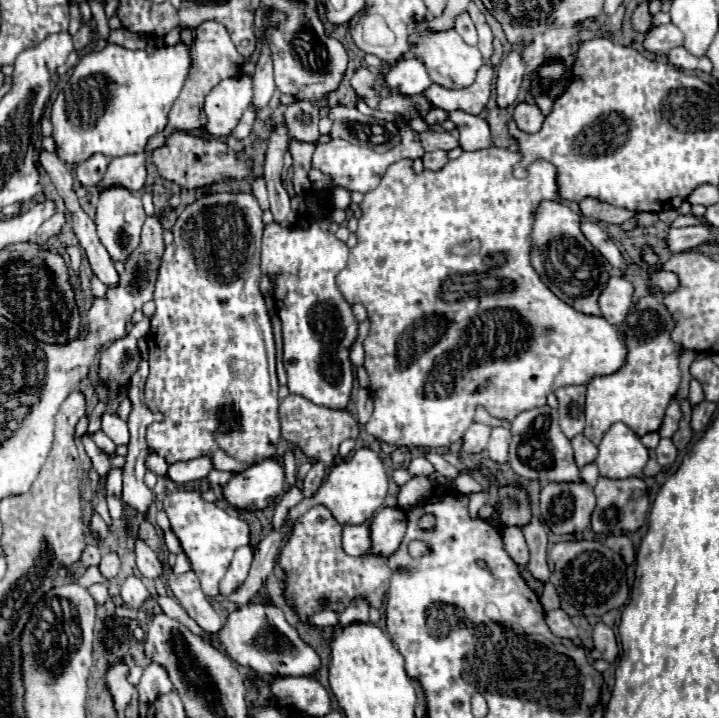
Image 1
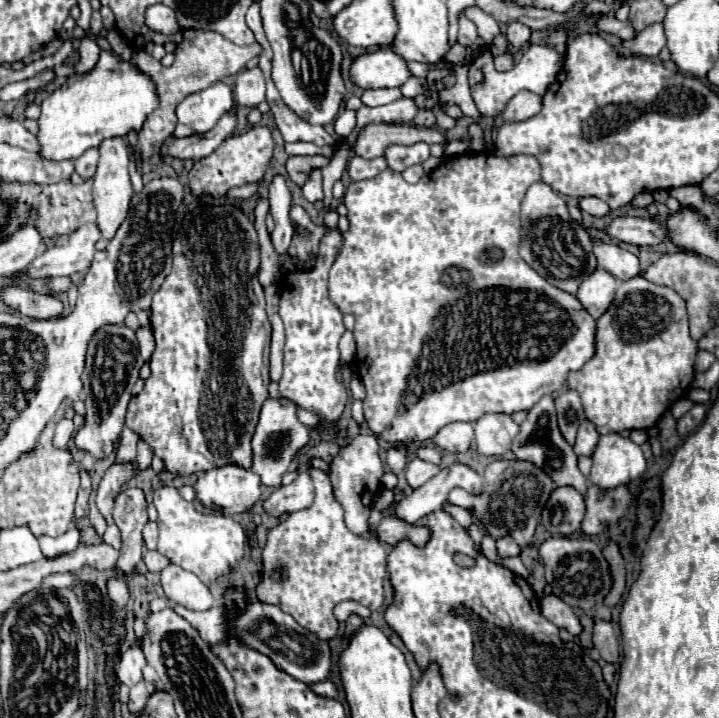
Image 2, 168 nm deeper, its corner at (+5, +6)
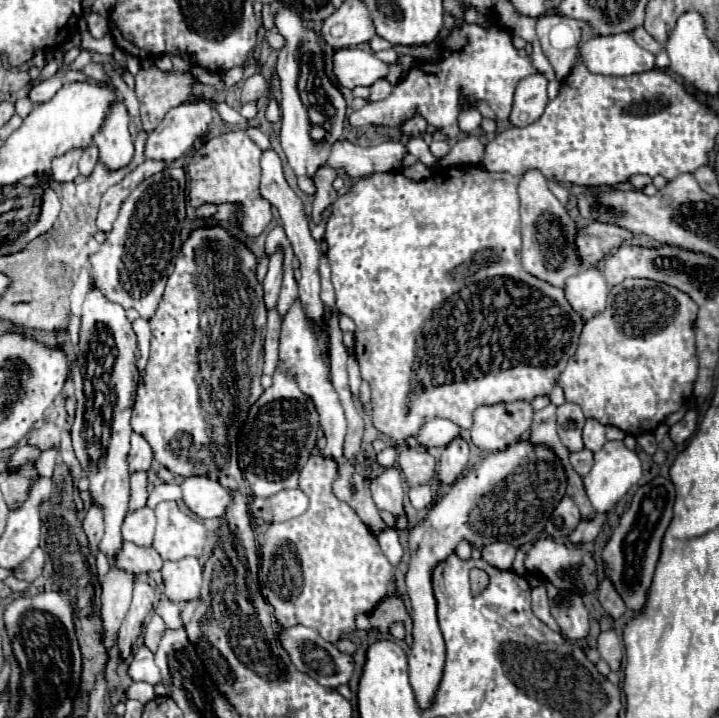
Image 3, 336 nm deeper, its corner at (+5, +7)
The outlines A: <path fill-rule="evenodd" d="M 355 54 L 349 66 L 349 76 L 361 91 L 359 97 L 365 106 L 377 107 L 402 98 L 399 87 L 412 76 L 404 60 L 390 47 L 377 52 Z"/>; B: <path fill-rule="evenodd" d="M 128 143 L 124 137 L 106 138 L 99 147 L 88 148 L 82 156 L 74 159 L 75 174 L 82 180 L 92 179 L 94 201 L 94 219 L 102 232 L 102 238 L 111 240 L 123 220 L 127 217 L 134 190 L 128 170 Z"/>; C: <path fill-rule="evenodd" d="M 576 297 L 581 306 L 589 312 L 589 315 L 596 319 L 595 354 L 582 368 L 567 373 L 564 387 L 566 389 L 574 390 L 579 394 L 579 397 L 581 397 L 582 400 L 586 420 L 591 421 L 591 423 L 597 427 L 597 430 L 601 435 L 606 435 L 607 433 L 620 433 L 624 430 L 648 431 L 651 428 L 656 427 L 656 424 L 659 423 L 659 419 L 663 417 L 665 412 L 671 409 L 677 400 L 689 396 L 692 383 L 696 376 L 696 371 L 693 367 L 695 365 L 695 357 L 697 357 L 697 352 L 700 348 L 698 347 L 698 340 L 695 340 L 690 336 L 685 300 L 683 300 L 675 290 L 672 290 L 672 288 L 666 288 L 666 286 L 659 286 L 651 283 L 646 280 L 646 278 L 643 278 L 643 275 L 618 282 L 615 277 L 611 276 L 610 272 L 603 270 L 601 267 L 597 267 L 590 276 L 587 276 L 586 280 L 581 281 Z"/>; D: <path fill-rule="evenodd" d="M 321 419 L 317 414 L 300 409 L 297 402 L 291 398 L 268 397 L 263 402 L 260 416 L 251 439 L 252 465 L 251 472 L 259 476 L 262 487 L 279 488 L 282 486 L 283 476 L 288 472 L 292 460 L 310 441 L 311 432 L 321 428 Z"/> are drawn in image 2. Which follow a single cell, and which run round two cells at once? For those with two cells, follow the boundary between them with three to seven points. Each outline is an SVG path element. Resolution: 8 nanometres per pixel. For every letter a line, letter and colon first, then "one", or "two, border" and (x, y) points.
A: two, border (398, 87), (365, 88), (361, 91)
B: two, border (98, 147), (98, 158), (92, 178)
C: two, border (619, 282), (609, 306), (596, 319)
D: two, border (300, 409), (297, 412), (298, 419), (302, 423), (314, 428)

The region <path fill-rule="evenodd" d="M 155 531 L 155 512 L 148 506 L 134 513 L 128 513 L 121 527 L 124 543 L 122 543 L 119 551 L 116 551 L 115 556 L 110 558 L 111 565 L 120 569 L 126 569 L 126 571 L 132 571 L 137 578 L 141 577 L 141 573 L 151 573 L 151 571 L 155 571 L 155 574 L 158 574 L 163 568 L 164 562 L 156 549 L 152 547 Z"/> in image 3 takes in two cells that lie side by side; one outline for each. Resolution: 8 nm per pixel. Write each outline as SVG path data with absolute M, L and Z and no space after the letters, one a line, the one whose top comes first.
M148 506L134 513L128 513L121 527L124 542L134 543L144 548L150 548L153 545L155 531L155 512Z
M130 542L122 543L119 551L110 558L110 562L112 566L132 571L137 578L141 577L141 573L151 573L151 571L158 574L164 564L154 547L139 547Z

